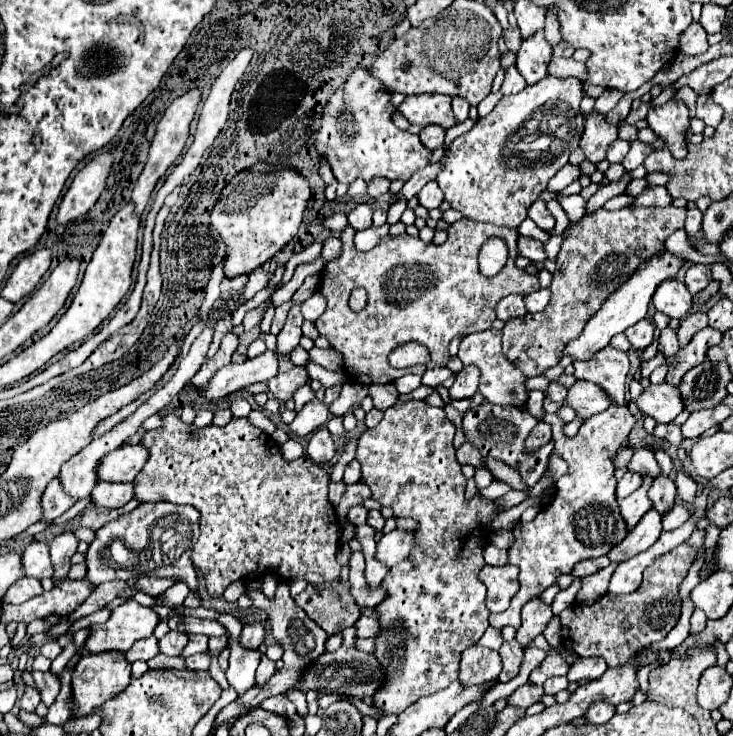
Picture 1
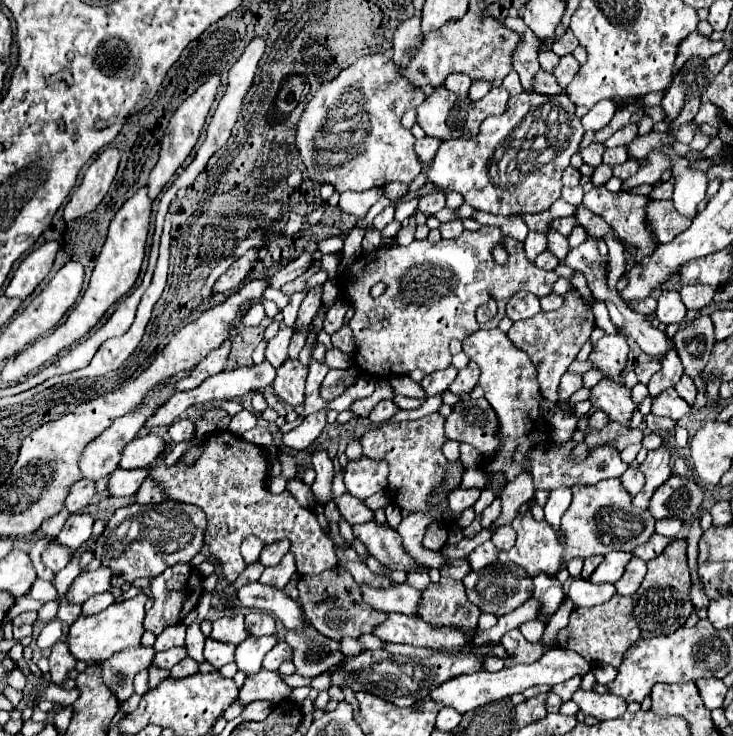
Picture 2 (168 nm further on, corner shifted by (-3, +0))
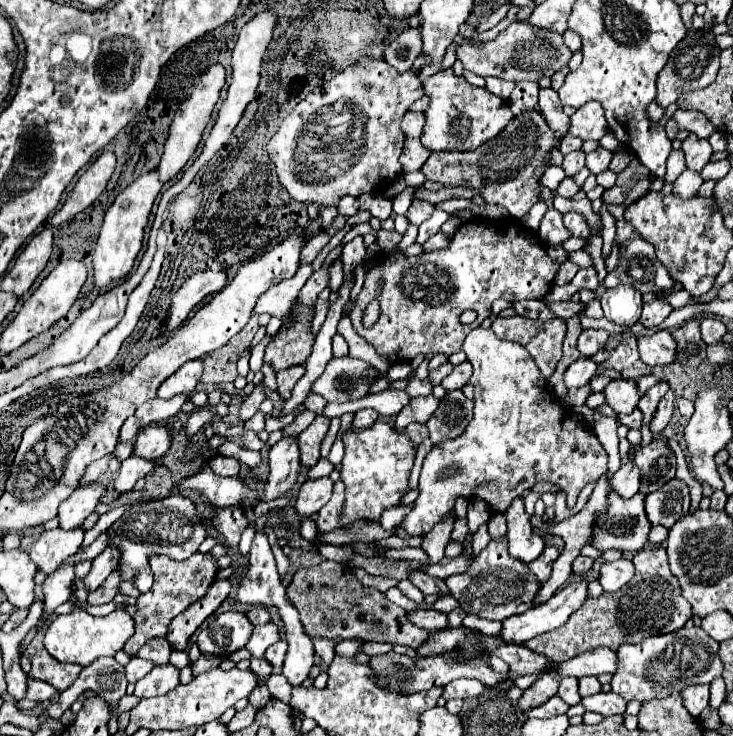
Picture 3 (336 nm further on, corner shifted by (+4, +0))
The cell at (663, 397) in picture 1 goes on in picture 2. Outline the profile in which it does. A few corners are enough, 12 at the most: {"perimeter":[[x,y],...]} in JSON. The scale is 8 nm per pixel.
{"perimeter":[[674,388],[652,398],[652,414],[680,420],[690,412]]}

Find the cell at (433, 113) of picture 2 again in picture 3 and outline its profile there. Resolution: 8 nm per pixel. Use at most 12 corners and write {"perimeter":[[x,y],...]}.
{"perimeter":[[453,68],[423,82],[421,144],[477,150],[513,120],[509,104]]}

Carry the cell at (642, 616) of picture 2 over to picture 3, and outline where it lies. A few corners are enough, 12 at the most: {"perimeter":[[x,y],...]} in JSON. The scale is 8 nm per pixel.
{"perimeter":[[665,546],[637,552],[621,590],[589,596],[525,646],[565,662],[689,620]]}

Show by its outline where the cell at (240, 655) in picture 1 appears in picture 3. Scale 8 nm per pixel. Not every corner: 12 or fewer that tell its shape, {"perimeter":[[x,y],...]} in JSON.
{"perimeter":[[273,622],[255,626],[247,650],[263,658],[265,650],[279,640]]}

